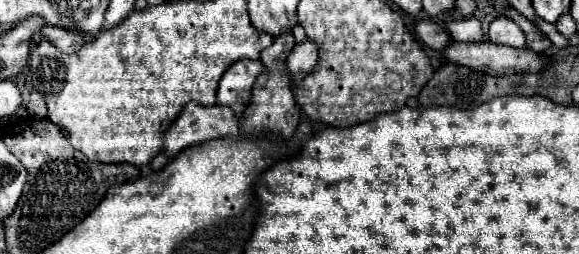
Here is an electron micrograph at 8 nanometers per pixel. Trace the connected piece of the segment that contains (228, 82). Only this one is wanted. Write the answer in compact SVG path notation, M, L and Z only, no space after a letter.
M242 59L236 61L224 75L218 87L218 105L228 105L234 109L234 113L240 117L242 109L250 101L252 85L258 75L262 75L266 67L262 61Z

